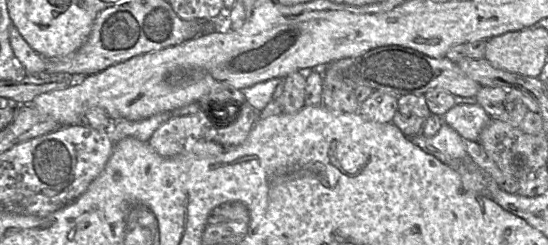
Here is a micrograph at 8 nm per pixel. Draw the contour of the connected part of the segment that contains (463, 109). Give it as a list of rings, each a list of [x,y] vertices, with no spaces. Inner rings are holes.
[[[477,103],[455,105],[443,115],[443,123],[452,127],[462,138],[471,141],[478,141],[482,129],[491,119]]]

